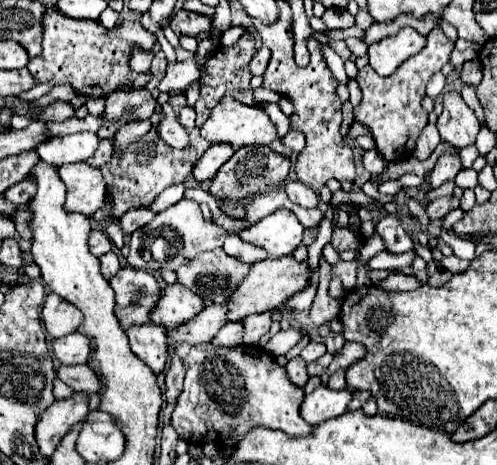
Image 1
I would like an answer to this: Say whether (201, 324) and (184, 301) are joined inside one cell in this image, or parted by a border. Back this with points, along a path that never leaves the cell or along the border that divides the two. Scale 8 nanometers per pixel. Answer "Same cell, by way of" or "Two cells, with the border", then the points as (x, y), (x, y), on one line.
Two cells, with the border (167, 330), (188, 324), (188, 321), (194, 319), (205, 307)

